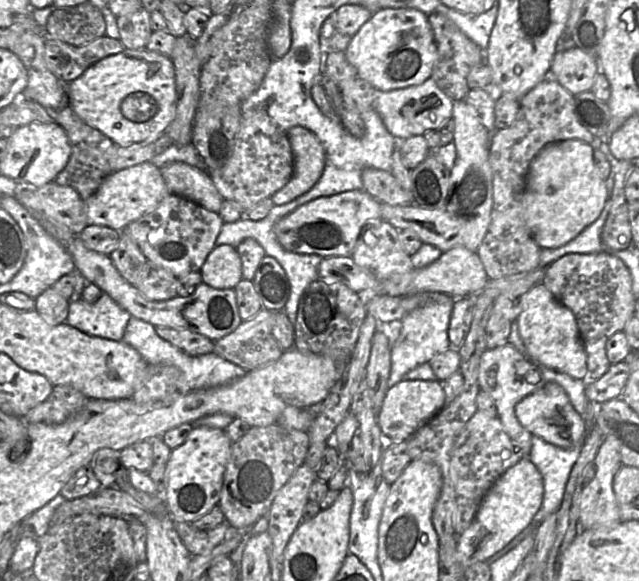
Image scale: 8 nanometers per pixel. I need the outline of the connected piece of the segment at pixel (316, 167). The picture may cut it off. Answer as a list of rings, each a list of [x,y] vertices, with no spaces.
[[[294,126],[287,135],[294,155],[294,173],[289,182],[270,197],[274,205],[284,205],[308,192],[325,167],[325,150],[312,131]]]

